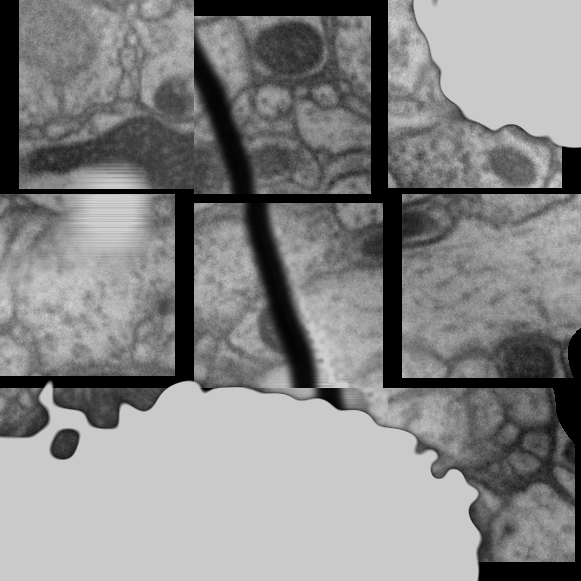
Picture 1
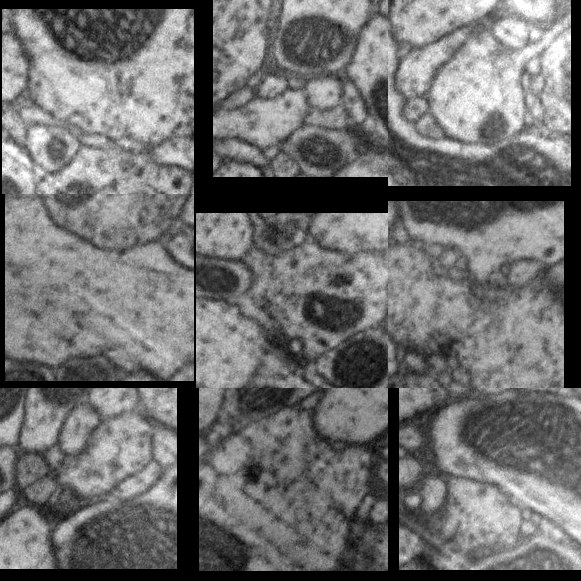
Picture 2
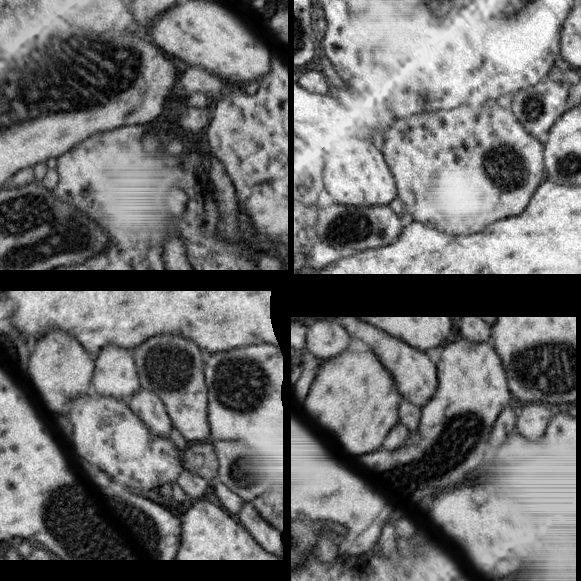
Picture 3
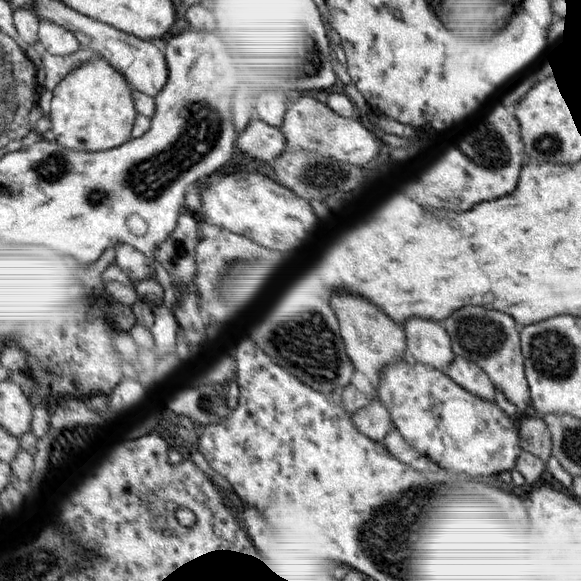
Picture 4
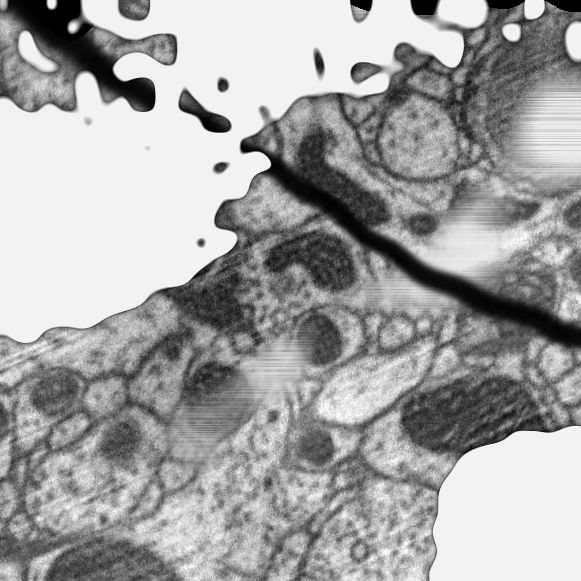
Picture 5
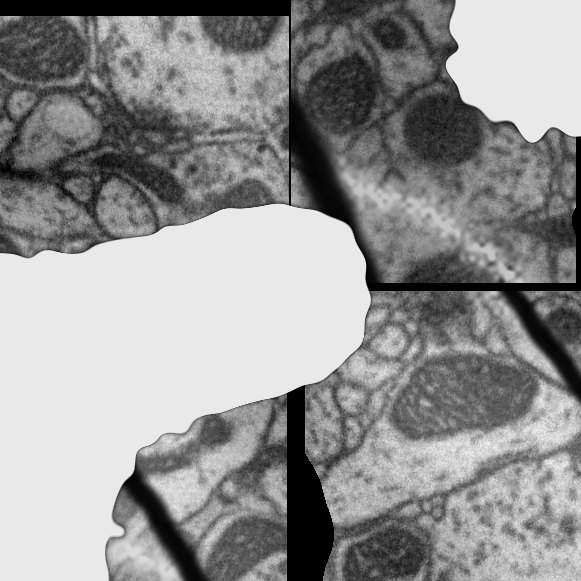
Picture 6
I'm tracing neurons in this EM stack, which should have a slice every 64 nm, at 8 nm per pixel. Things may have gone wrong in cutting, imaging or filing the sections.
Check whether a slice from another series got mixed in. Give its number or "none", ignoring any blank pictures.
none

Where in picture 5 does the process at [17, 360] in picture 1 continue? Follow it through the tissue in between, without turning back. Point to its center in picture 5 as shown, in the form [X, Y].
[553, 359]

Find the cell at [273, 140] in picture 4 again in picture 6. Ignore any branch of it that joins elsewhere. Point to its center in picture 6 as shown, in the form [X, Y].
[1, 134]

